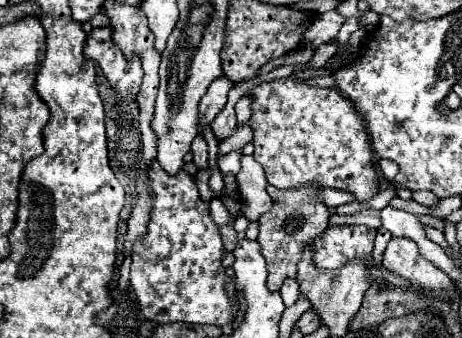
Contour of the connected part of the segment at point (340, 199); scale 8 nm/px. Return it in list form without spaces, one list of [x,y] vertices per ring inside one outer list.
[[[322,188],[319,195],[328,207],[337,207],[355,201],[352,194],[332,188]]]

